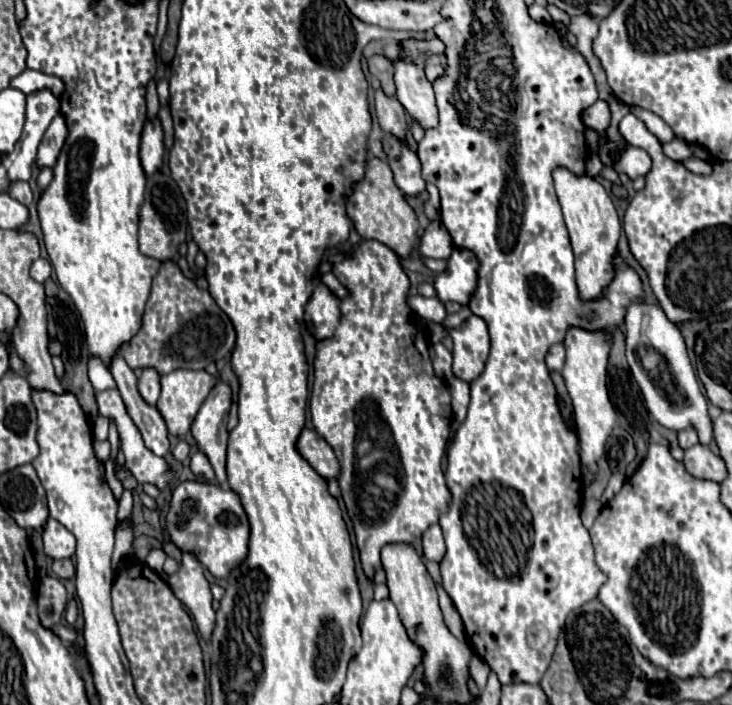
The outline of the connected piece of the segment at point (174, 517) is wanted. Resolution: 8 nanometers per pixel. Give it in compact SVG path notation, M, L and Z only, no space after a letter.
M181 482L169 500L169 510L165 514L165 522L163 522L165 532L169 534L171 542L181 550L181 552L189 552L193 554L213 576L217 578L227 578L227 574L231 572L233 566L237 566L247 552L247 540L249 540L249 522L245 516L245 510L241 506L239 496L229 490L229 488L221 488L215 484L205 484L205 482Z

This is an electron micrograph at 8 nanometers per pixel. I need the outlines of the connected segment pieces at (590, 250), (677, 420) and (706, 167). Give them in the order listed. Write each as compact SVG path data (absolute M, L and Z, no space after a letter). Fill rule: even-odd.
M559 168L557 172L553 172L553 180L555 180L557 198L563 208L569 238L573 244L579 298L585 302L599 300L615 278L613 258L617 256L617 244L621 234L621 222L617 210L613 206L613 200L607 196L605 188L595 178L573 176L569 170Z
M631 302L625 314L625 336L627 336L627 362L631 368L633 378L637 380L641 394L645 398L645 406L651 412L651 416L665 428L671 430L683 430L687 426L695 426L699 432L699 442L701 444L709 444L713 440L713 430L711 430L711 420L707 416L707 400L699 390L699 382L697 376L693 372L689 354L687 354L687 346L685 340L681 336L681 332L667 320L665 312L661 310L659 304L649 304L649 302ZM639 348L655 348L655 352L663 358L663 362L667 364L667 370L671 374L671 386L661 386L659 382L655 382L649 372L643 368L637 350Z
M693 158L693 160L685 160L683 162L691 172L695 172L695 174L703 174L703 176L707 176L707 174L711 174L713 172L713 168L711 168L711 164L709 162L705 162L705 160L701 160L701 158Z

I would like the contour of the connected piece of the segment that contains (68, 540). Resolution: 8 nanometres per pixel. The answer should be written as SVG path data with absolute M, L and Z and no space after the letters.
M49 518L43 528L43 544L45 554L55 560L71 558L75 554L75 536L53 518Z

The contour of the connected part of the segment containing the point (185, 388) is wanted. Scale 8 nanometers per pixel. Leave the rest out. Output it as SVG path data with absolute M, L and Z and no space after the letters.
M177 370L161 376L157 410L167 422L169 434L183 438L189 432L199 406L215 384L217 378L205 370Z

